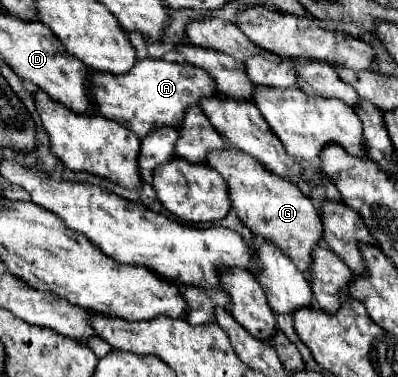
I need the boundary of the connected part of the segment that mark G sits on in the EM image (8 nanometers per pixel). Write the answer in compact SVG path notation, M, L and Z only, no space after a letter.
M227 147L223 153L211 153L211 157L207 157L207 163L217 169L227 181L231 207L235 209L237 217L251 229L251 233L275 243L285 255L291 257L297 269L305 273L311 263L313 247L323 237L319 211L311 199L303 195L295 183L283 181L283 177L271 177L271 173L267 173L259 161L247 157L245 153L239 153L237 149Z

